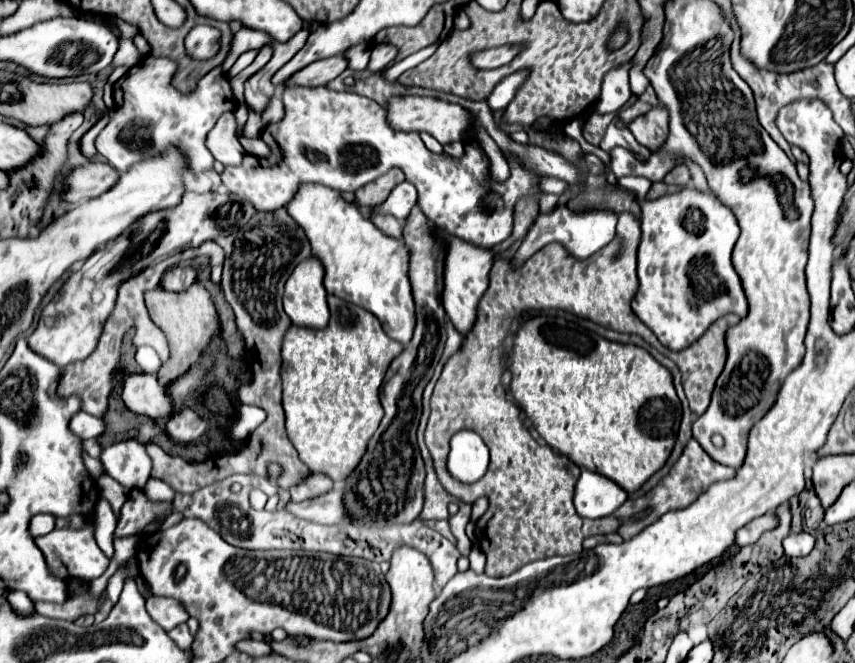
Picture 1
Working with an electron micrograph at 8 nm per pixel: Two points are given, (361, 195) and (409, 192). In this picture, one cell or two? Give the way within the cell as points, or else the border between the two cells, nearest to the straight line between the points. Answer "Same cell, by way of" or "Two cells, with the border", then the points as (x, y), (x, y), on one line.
Two cells, with the border (371, 209), (376, 209), (377, 207), (380, 207), (388, 199), (390, 192), (392, 192), (392, 190), (398, 184), (401, 184), (402, 182), (406, 181)

